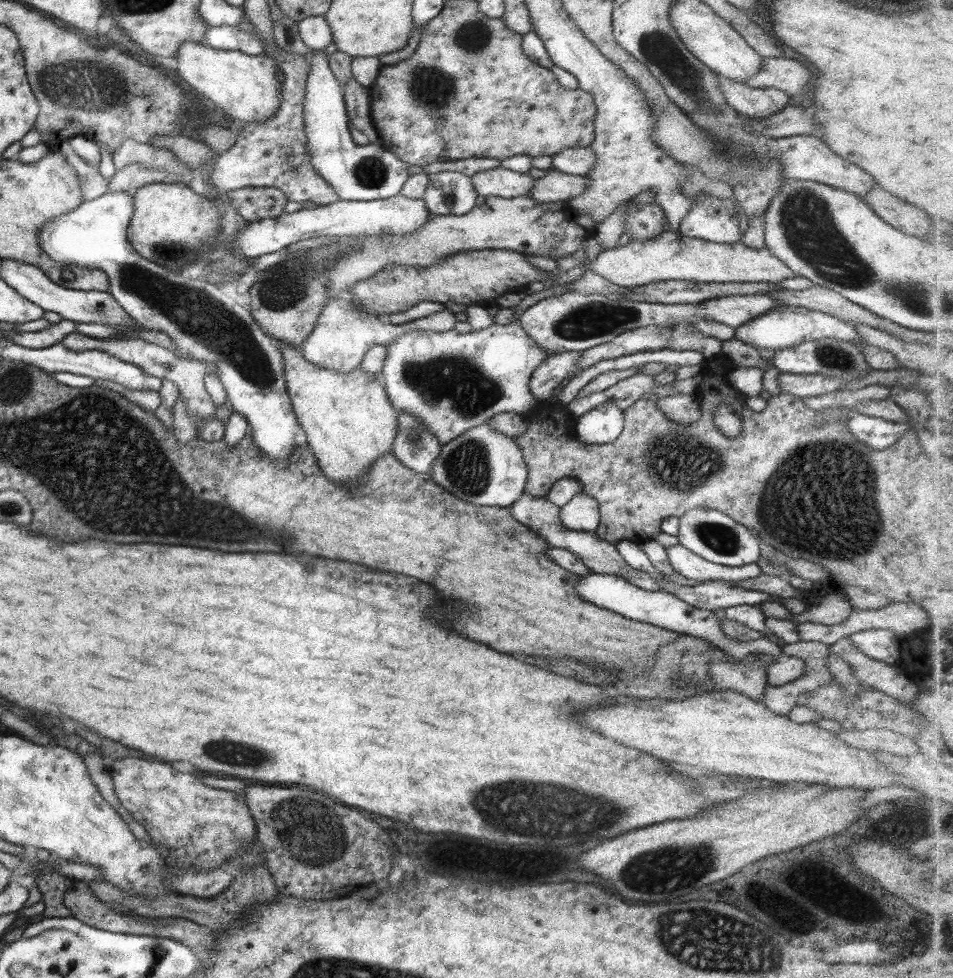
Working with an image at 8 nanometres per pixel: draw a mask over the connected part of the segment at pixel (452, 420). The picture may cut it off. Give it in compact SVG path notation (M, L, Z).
M564 284L525 295L514 307L515 320L505 326L488 322L483 329L467 333L457 334L452 329L447 332L411 330L411 332L399 334L384 347L384 357L379 372L389 403L395 411L416 416L441 444L449 442L467 429L487 422L495 414L513 412L519 415L529 412L539 404L533 399L528 388L531 373L551 354L546 353L527 337L518 323L518 316L529 306L533 306L535 302L553 296L561 296L568 290L569 284Z

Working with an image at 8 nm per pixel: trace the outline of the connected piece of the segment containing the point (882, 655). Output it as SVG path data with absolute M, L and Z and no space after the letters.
M870 629L852 633L848 636L850 643L863 656L877 662L895 665L899 656L899 635L887 629Z

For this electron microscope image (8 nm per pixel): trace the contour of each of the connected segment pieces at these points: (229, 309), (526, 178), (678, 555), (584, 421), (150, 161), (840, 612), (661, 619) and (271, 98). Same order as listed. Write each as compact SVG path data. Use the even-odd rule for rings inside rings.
M106 191L93 200L83 201L79 206L75 207L75 210L69 210L65 214L59 214L57 218L52 218L47 222L44 222L42 228L40 228L38 232L39 246L42 247L52 261L79 266L79 268L83 268L83 270L97 269L103 271L103 274L107 276L107 282L109 284L108 294L115 300L115 302L117 302L117 305L119 305L119 307L134 320L134 322L137 322L141 326L143 330L163 332L171 339L172 346L177 347L180 352L187 353L191 359L210 362L213 366L216 366L212 374L221 381L232 411L239 413L248 422L249 433L252 434L252 441L256 444L256 448L259 449L261 453L266 454L269 458L275 459L276 461L284 461L292 451L292 446L295 445L295 425L297 422L293 410L291 409L291 400L285 390L281 353L276 349L278 342L269 338L263 330L259 328L256 320L251 316L250 310L241 308L241 306L235 304L231 298L223 296L223 294L217 290L218 286L206 283L204 280L201 280L201 278L195 280L195 278L190 278L184 273L171 272L162 269L155 265L154 262L149 262L146 258L141 258L141 256L133 250L131 244L127 242L126 237L126 230L130 218L132 217L133 209L133 197L129 193L126 193L125 191Z
M500 166L485 172L477 172L470 179L479 196L498 196L499 198L526 196L536 181L527 173L513 172Z
M679 544L666 548L666 555L671 568L673 568L677 574L701 582L711 580L737 582L737 580L757 578L757 576L761 574L761 570L756 563L741 566L723 566L707 562Z
M613 403L600 405L573 420L574 437L585 444L603 445L613 442L622 431L625 412Z
M127 137L120 140L119 146L111 154L111 160L115 171L127 166L129 163L139 163L146 167L168 172L170 178L165 182L170 182L173 179L173 183L185 186L189 186L193 176L193 171L183 167L172 152L159 150L147 143L139 144L136 140Z
M834 593L819 598L815 596L805 612L794 615L798 622L815 622L817 624L832 625L843 622L853 610L845 597Z
M595 573L578 575L578 579L574 582L574 591L585 602L591 602L599 608L605 608L625 618L647 622L679 634L688 634L693 638L702 638L722 650L732 663L743 660L750 653L772 655L781 651L781 646L779 647L777 641L769 641L763 635L761 638L747 642L727 638L719 624L719 613L691 607L667 591L647 592L641 590L618 576Z
M184 42L175 59L177 74L233 120L241 120L243 124L263 122L278 109L282 81L275 77L276 62L265 54L247 55L238 50L219 50L203 43Z

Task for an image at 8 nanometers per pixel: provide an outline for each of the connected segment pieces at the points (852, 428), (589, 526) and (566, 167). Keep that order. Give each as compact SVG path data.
M852 411L846 425L849 432L859 438L859 442L871 446L873 450L883 450L883 448L895 444L899 440L899 436L907 430L905 424L895 424L855 411Z
M581 491L560 508L559 516L562 525L569 530L594 531L599 522L598 504Z
M590 147L567 148L556 152L552 158L552 169L571 176L588 175L596 156Z

